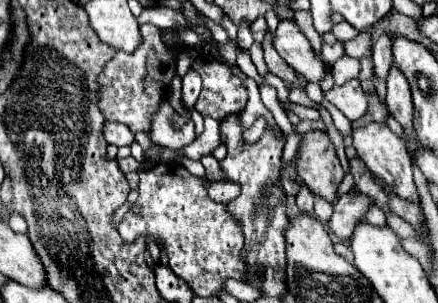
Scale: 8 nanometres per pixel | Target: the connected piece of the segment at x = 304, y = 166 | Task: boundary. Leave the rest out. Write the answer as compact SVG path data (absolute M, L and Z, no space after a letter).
M308 131L302 135L294 165L298 179L312 193L324 197L326 201L336 199L336 187L340 185L344 171L336 157L334 145L324 131Z

